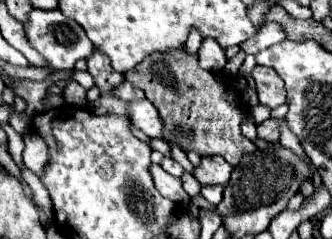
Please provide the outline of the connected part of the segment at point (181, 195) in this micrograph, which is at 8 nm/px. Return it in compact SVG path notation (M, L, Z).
M152 164L152 166L150 166L150 172L152 172L152 178L154 178L154 184L156 184L158 192L160 192L164 198L168 198L168 200L172 200L172 202L182 202L182 204L190 202L190 196L188 196L186 190L182 188L182 180L180 180L180 178L170 176L160 164Z

